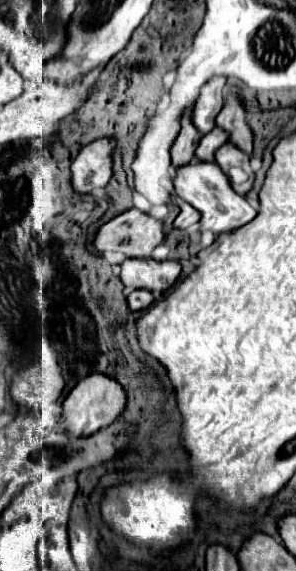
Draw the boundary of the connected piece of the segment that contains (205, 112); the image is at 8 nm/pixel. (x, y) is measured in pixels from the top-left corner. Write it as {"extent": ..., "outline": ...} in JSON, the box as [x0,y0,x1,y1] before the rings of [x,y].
{"extent":[193,77,225,135],"outline":[[[211,77],[203,87],[197,103],[193,107],[193,123],[205,135],[215,127],[215,117],[219,109],[223,109],[223,91],[225,91],[225,77]]]}

